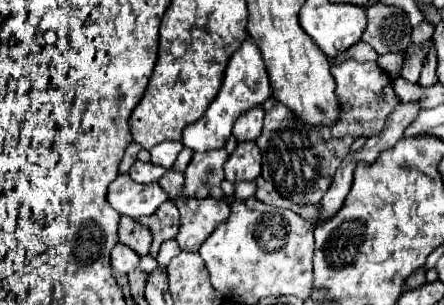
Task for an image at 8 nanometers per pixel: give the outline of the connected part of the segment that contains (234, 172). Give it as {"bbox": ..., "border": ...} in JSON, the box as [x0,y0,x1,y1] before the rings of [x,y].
{"bbox":[224,141,260,183],"border":[[[254,141],[238,143],[236,151],[224,165],[226,179],[232,183],[254,181],[260,175],[260,149]]]}

